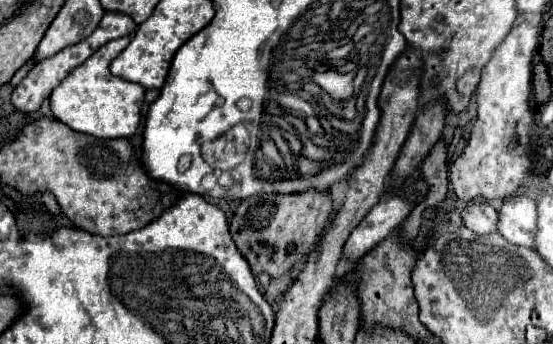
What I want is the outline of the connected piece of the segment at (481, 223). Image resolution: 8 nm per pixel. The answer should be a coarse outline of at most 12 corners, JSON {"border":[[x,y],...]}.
{"border":[[469,204],[461,212],[475,234],[497,230],[497,210],[491,204]]}

